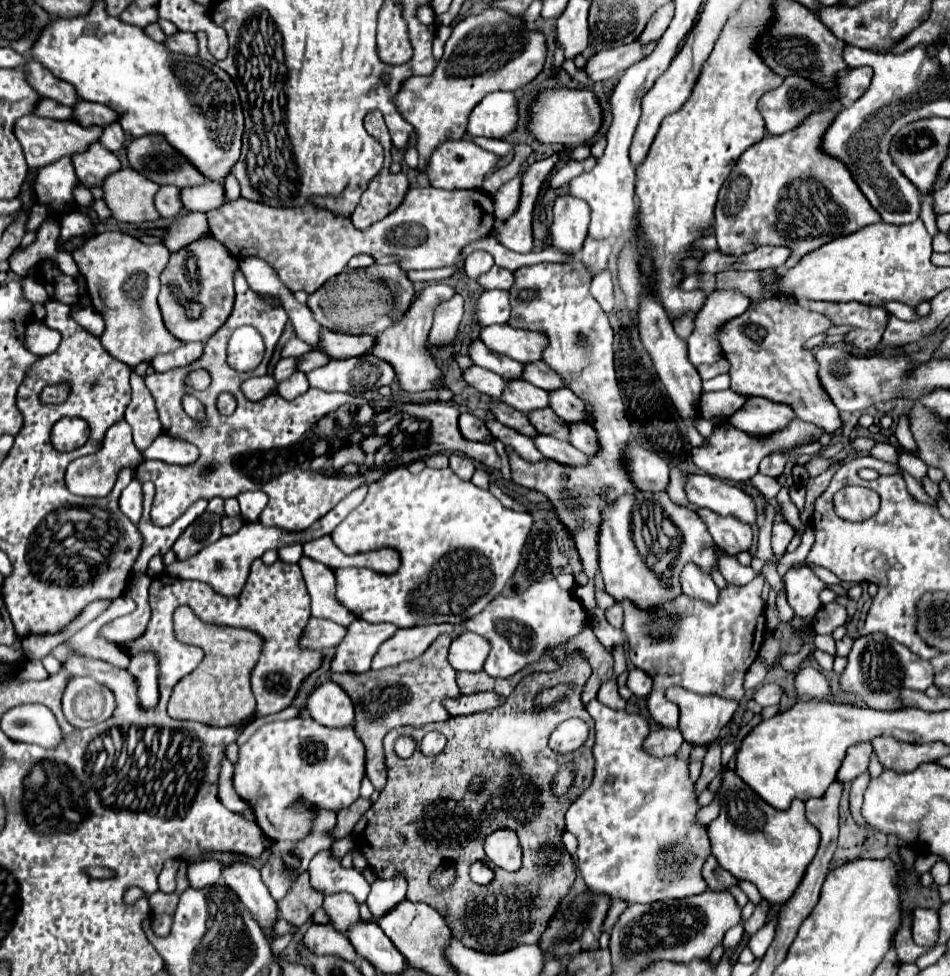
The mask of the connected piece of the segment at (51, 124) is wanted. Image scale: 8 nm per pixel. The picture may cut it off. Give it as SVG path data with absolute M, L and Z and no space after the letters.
M26 115L14 123L14 133L24 149L28 167L40 169L46 163L54 163L56 159L60 159L64 155L74 155L78 151L86 151L90 143L98 141L102 131L100 131L100 127L82 127L82 125L68 121L68 119L56 121L56 119L42 119L36 115Z

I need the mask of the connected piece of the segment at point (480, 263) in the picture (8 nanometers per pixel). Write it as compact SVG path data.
M474 251L474 253L470 253L470 255L466 257L464 269L466 269L466 275L468 275L470 279L476 279L478 275L486 273L492 265L494 265L494 259L492 259L490 253L486 253L486 251Z

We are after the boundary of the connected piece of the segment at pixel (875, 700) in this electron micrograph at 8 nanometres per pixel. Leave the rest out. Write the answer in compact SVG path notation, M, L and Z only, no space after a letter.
M872 633L868 637L858 637L854 641L854 647L848 655L848 665L844 673L840 675L842 691L858 695L868 707L874 709L900 709L898 693L900 689L918 689L926 691L932 685L932 667L930 661L920 659L914 655L906 645L888 639L886 635Z

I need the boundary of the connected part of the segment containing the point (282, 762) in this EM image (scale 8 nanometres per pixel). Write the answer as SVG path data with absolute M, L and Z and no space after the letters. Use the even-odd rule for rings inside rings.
M296 717L290 721L274 721L260 727L238 751L238 761L234 763L232 787L234 791L250 803L256 823L268 839L302 839L310 833L312 813L294 811L292 803L296 799L306 799L318 807L340 811L358 799L360 781L366 773L364 769L364 743L358 739L354 729L330 729L316 725L310 717Z

